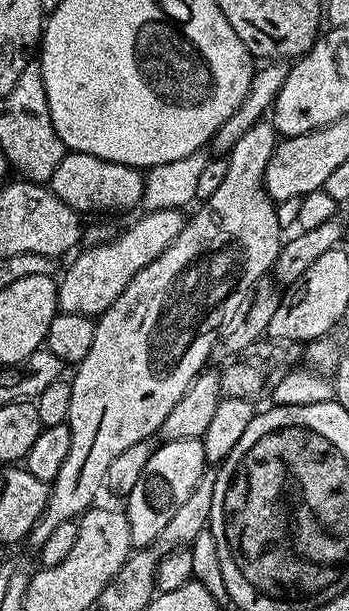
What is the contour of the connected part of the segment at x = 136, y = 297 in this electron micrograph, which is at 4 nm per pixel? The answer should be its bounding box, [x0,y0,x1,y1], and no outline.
[33,119,281,543]

